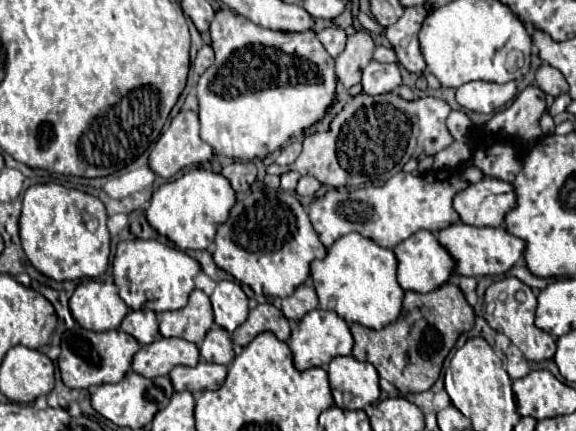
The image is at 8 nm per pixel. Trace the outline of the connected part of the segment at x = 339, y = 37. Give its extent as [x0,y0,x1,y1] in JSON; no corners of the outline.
[317,28,347,58]

